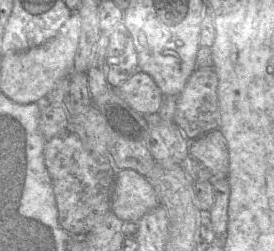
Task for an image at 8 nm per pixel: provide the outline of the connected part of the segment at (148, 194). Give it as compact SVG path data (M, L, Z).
M132 169L116 174L112 195L112 211L124 222L138 222L144 215L160 205L152 184Z

